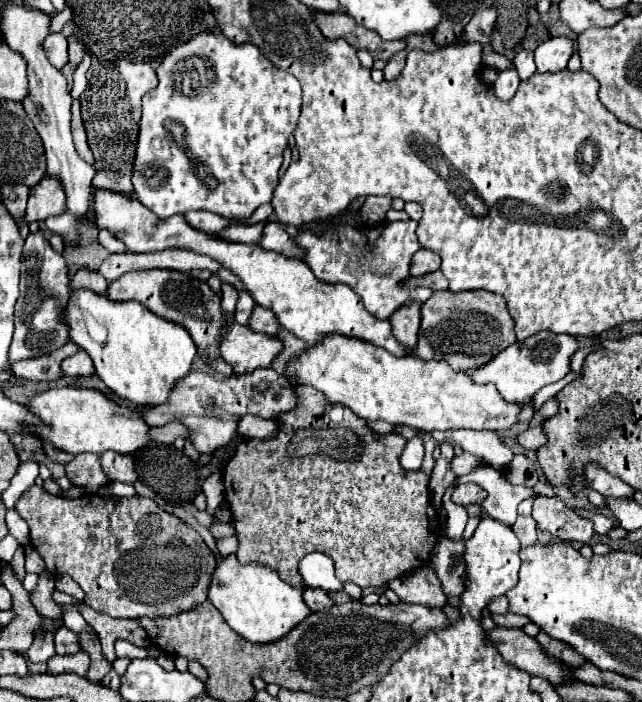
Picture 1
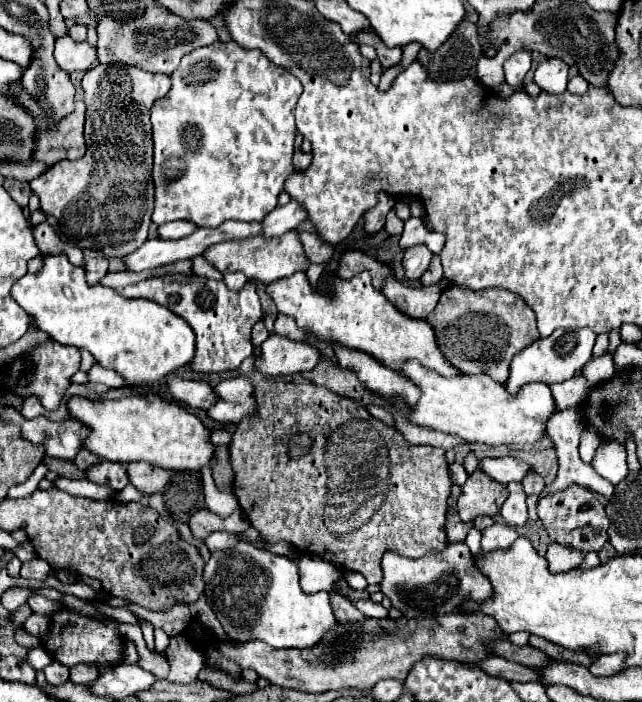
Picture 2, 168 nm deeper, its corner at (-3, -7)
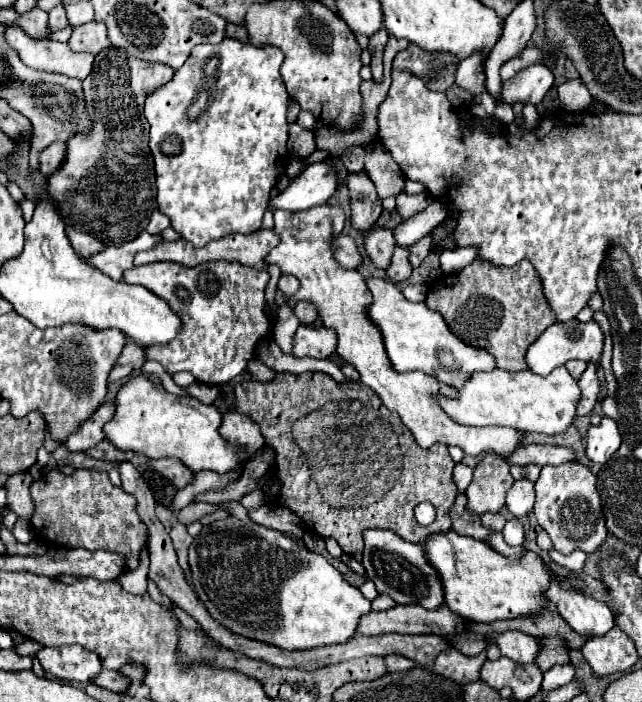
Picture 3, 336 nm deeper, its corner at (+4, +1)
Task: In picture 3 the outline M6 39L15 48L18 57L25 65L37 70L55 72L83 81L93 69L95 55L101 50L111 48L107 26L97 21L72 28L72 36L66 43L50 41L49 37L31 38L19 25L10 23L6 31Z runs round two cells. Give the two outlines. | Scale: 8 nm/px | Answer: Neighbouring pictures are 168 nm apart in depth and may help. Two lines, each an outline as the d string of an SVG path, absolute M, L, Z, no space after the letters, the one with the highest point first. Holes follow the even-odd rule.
M97 21L72 28L72 36L66 42L71 51L77 53L99 54L101 50L111 48L107 26Z
M10 23L6 39L25 65L37 70L55 72L83 81L93 69L95 55L71 51L67 43L50 41L49 37L31 38L19 25Z

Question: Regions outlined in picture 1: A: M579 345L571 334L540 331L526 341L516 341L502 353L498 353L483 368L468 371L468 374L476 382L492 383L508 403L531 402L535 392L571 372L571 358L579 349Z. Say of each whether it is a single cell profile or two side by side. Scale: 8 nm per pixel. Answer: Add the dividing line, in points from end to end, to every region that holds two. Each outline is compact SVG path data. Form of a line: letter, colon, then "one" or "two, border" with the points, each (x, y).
A: one

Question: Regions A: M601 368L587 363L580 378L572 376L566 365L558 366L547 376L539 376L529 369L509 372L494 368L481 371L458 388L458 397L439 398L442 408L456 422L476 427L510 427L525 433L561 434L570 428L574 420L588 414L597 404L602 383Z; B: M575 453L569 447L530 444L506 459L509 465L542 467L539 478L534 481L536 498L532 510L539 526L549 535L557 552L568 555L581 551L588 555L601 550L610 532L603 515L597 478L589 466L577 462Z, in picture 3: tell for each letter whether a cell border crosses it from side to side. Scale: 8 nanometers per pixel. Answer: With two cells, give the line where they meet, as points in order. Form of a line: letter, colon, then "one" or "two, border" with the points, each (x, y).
A: two, border (579, 378), (581, 396), (577, 405), (578, 416)
B: two, border (576, 462), (569, 461), (558, 465), (547, 464), (541, 466)

